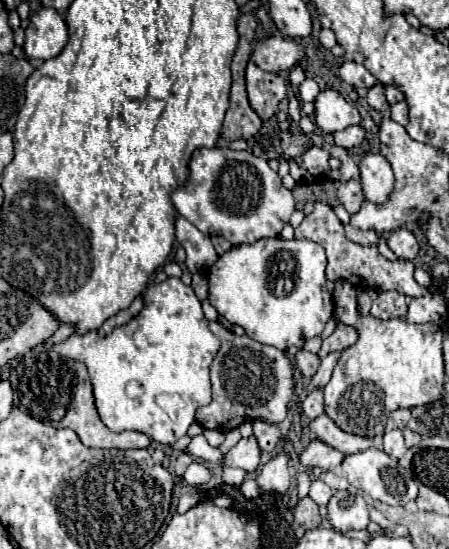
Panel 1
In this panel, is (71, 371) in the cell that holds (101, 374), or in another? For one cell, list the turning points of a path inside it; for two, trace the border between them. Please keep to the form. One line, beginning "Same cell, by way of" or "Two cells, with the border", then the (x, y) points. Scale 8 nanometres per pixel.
Two cells, with the border (49, 347), (59, 357), (77, 360), (87, 366), (92, 381), (98, 414), (102, 422), (112, 432), (143, 432), (150, 438)

